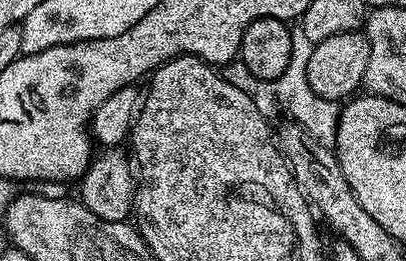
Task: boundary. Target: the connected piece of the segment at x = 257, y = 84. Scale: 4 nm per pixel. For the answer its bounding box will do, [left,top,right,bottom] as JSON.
[220,21,341,144]

